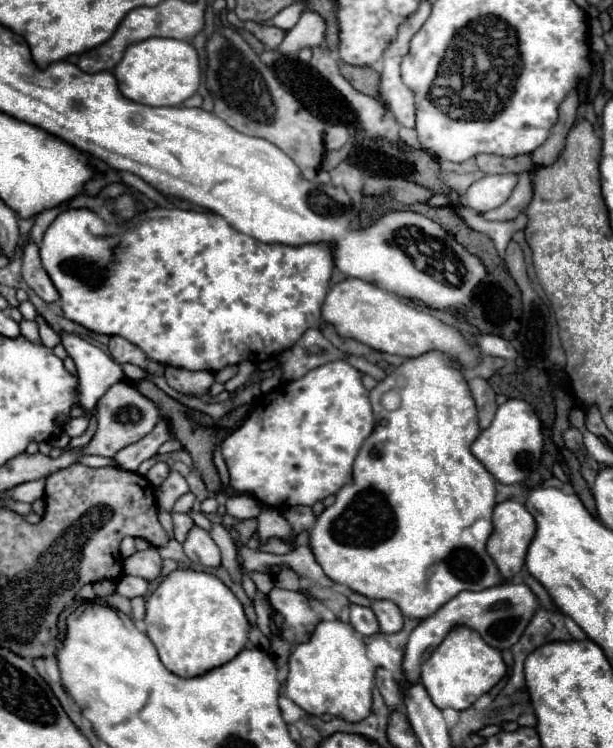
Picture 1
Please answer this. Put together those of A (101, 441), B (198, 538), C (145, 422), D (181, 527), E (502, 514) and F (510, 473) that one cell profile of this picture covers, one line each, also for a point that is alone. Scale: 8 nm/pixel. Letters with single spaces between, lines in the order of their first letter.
A C
B
D
E
F

